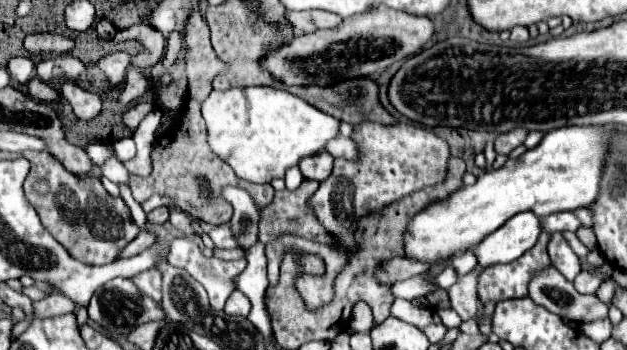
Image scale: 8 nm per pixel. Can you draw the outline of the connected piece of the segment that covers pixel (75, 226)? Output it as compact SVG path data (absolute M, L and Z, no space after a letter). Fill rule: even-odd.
M27 152L31 162L29 176L25 180L25 198L37 210L41 224L49 234L79 262L83 264L109 264L119 252L141 232L131 220L131 212L123 198L113 198L95 176L77 176L65 170L65 166L51 154ZM35 180L47 180L51 194L47 198L37 198L31 190Z

